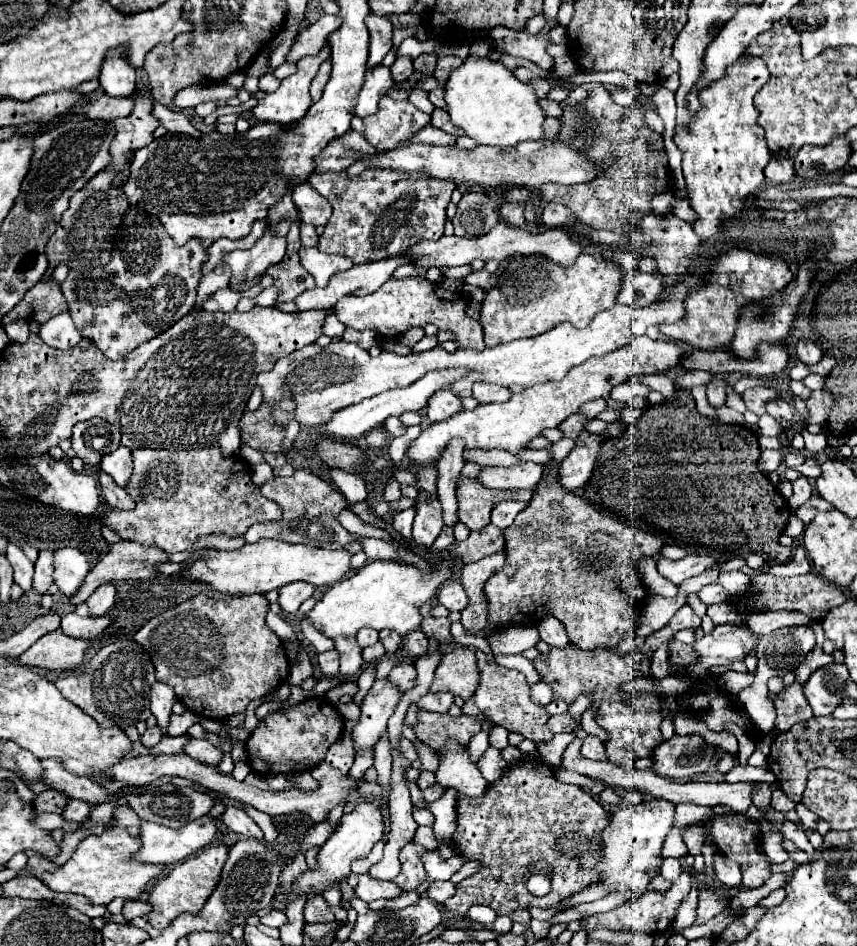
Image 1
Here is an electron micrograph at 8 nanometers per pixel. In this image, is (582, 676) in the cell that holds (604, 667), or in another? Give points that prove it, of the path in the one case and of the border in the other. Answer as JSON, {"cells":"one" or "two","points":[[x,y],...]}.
{"cells":"one","points":[[593,672]]}

